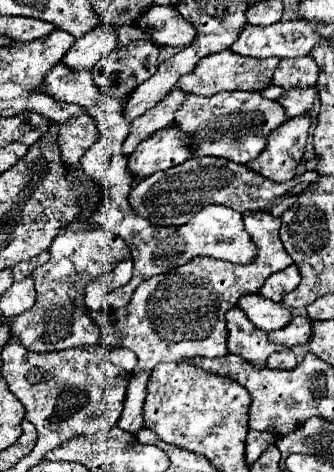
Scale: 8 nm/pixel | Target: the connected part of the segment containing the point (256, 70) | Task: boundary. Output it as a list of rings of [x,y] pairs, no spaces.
[[[227,49],[227,51],[219,51],[219,53],[213,53],[205,59],[201,59],[199,65],[191,73],[187,73],[179,79],[179,85],[187,93],[205,95],[205,97],[211,97],[221,91],[261,91],[271,85],[271,77],[273,77],[277,63],[279,63],[277,57],[253,59],[253,57],[237,55],[231,49]]]

